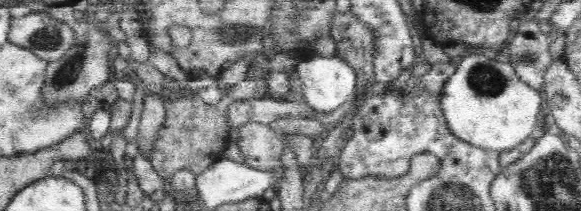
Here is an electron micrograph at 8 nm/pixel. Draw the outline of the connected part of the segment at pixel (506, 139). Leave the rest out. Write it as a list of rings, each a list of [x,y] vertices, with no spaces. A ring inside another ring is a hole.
[[[468,55],[460,60],[454,74],[443,88],[442,96],[443,115],[451,132],[460,140],[480,149],[491,149],[502,153],[517,148],[524,142],[540,122],[540,114],[545,112],[545,103],[542,93],[528,85],[522,77],[517,75],[514,65],[495,61],[492,56]]]

